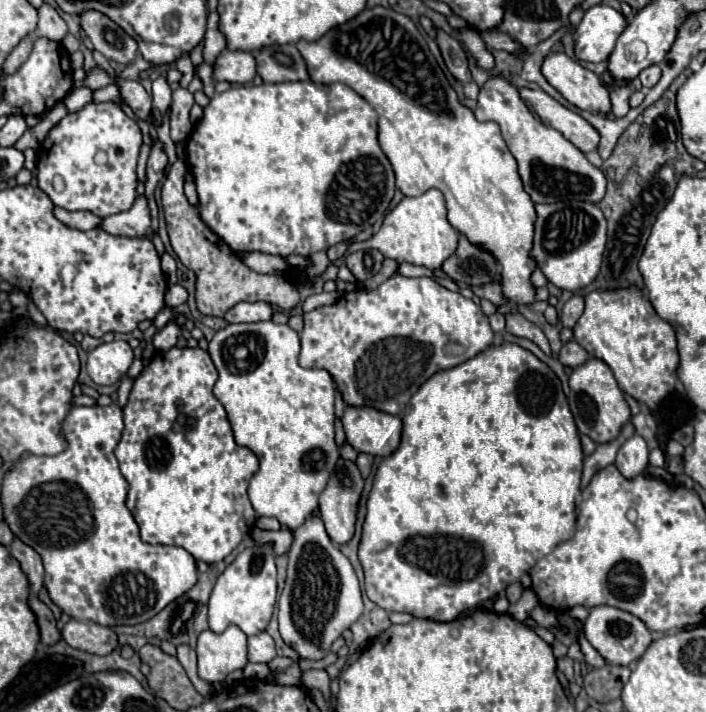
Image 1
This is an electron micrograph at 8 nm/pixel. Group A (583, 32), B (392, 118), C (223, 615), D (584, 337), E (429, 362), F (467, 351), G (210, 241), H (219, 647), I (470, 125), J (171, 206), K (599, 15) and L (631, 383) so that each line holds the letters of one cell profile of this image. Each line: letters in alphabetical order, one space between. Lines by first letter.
A K
B I
C
D L
E F
G J
H

